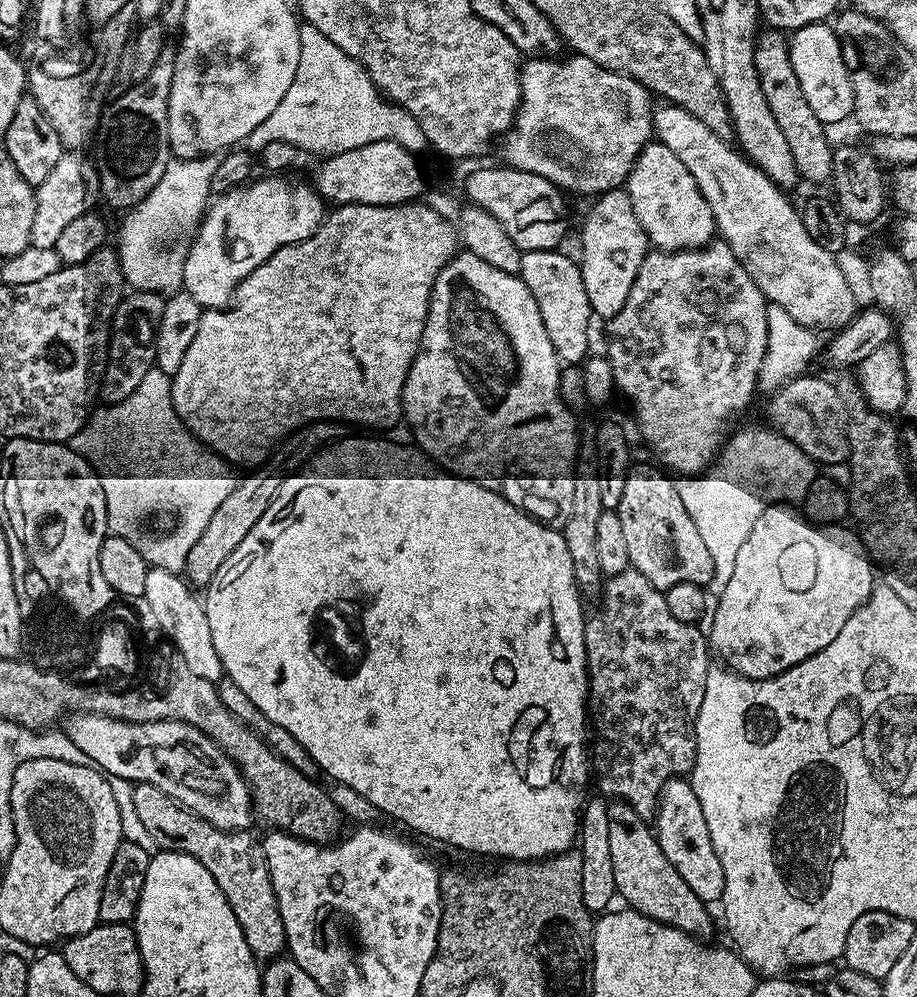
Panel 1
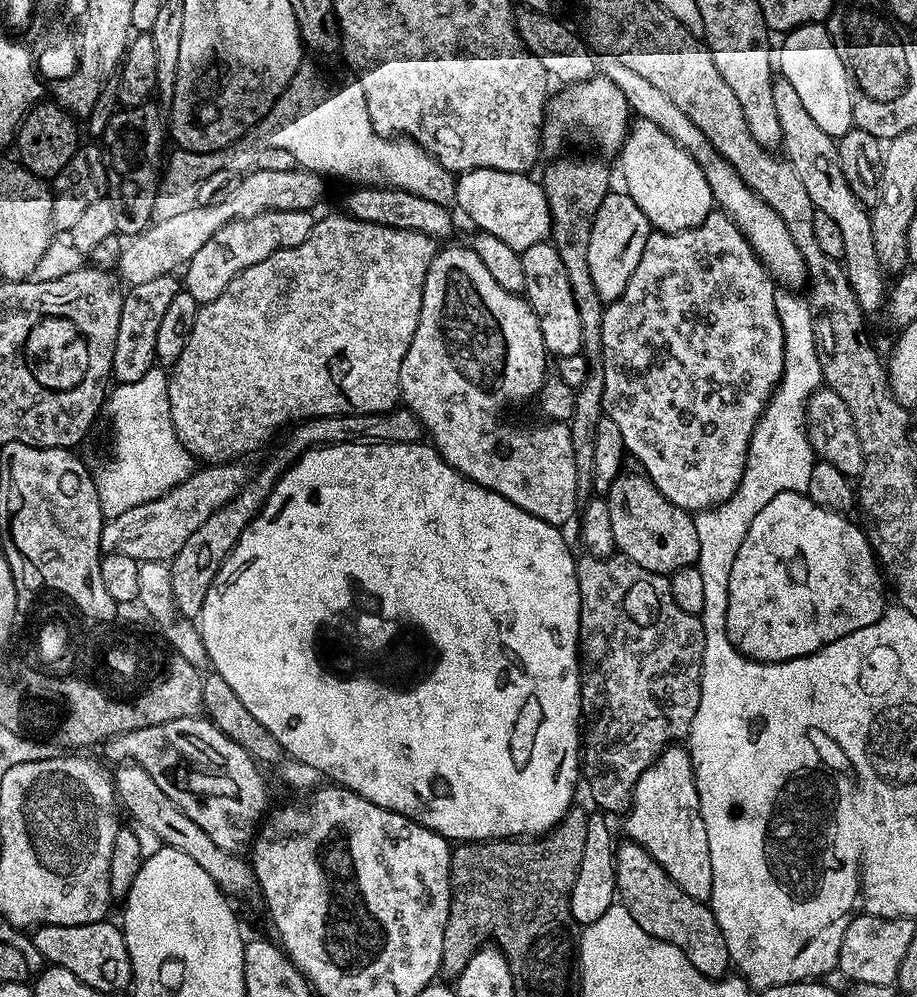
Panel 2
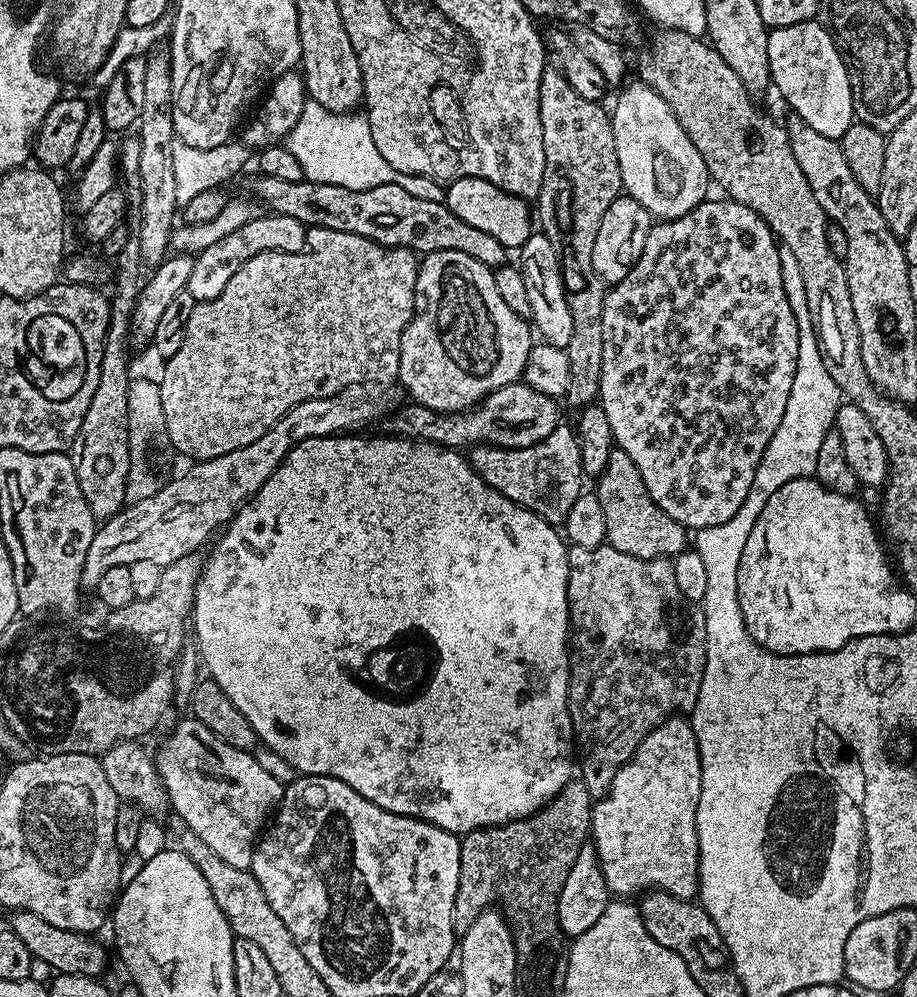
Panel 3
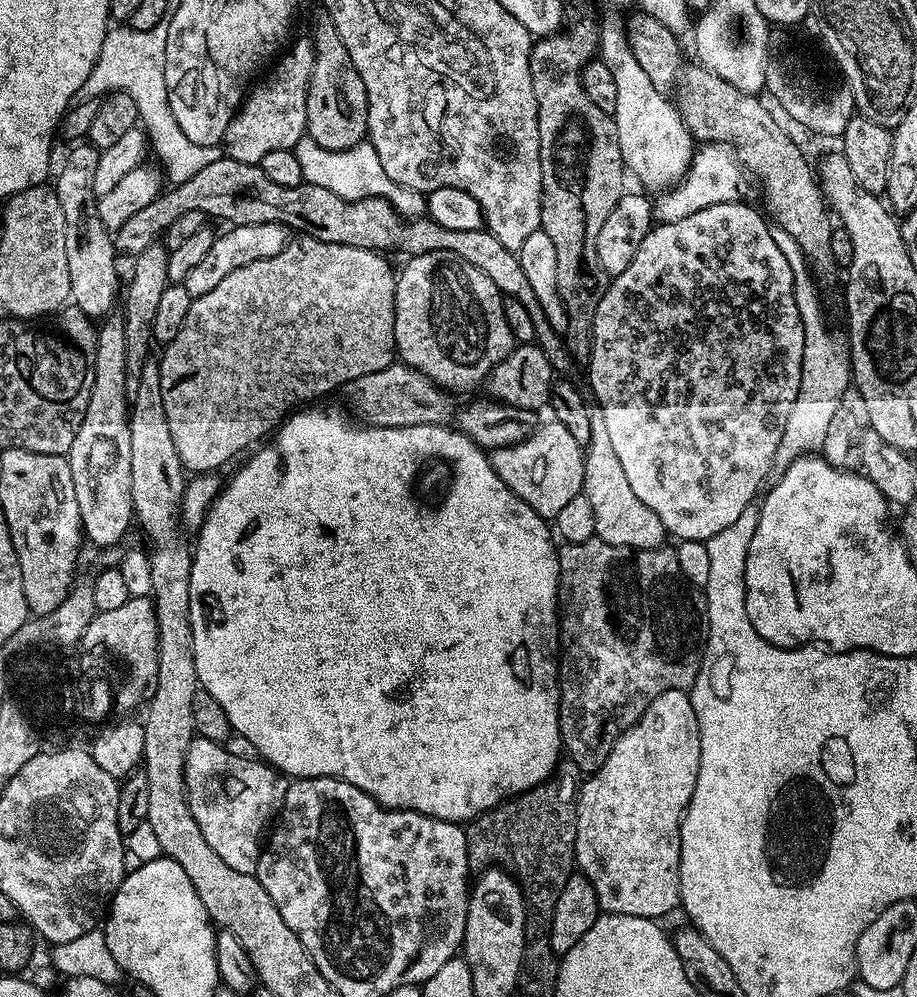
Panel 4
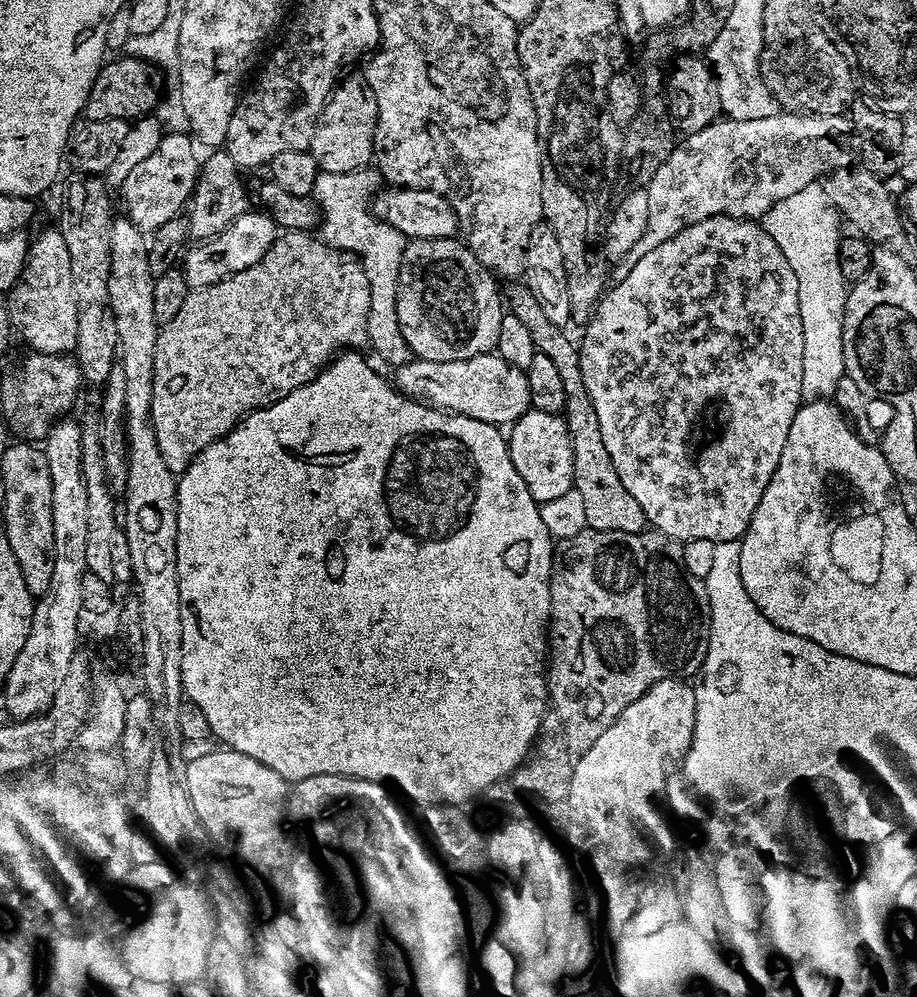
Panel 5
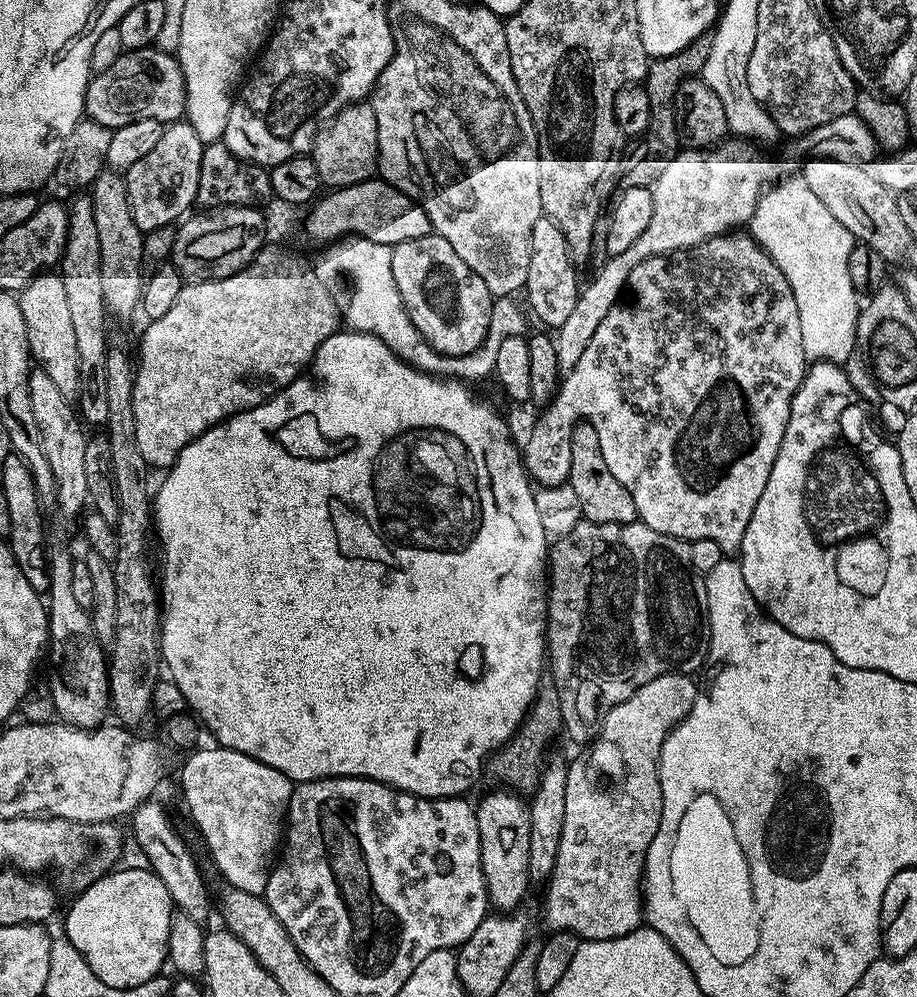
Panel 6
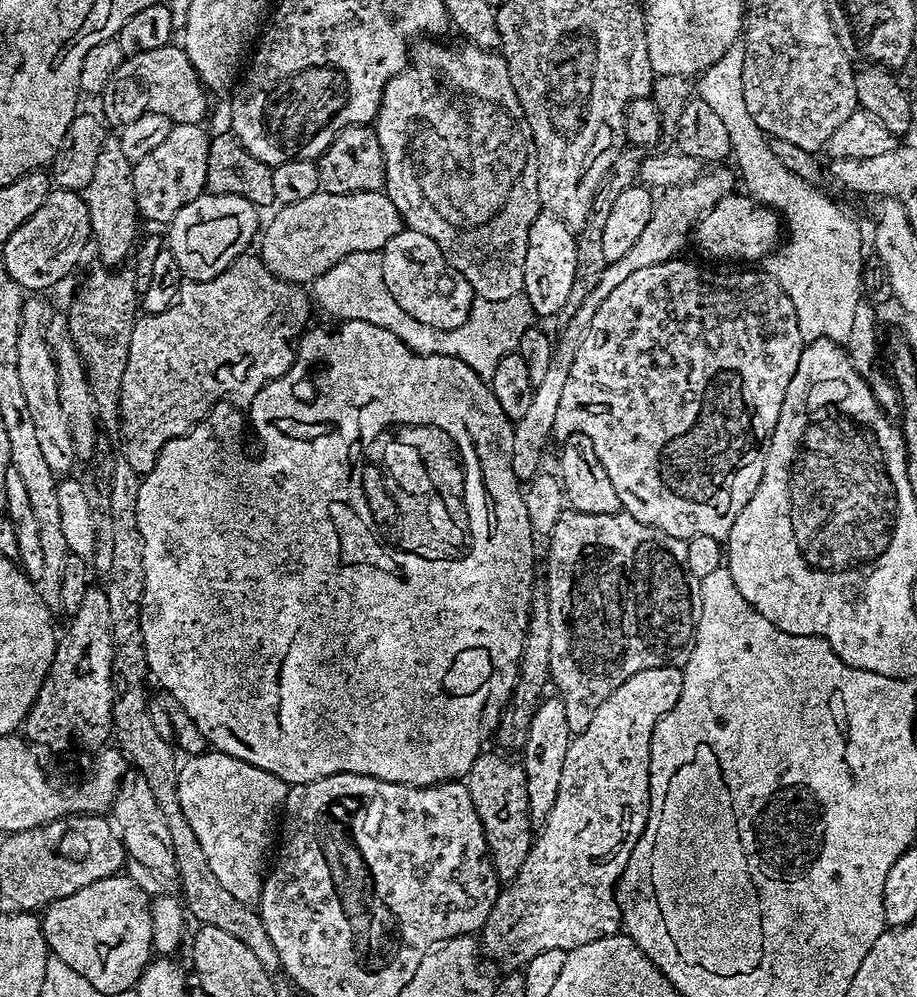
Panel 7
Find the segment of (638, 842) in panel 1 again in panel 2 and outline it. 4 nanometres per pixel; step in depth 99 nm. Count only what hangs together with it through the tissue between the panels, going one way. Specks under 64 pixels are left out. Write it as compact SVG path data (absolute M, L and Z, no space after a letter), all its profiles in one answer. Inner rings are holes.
M624 842L616 848L616 891L618 900L630 912L630 917L652 935L662 942L670 942L670 946L678 946L686 958L703 976L712 980L721 979L730 972L728 947L726 938L714 918L711 907L703 900L690 898L662 870L662 866L640 844Z

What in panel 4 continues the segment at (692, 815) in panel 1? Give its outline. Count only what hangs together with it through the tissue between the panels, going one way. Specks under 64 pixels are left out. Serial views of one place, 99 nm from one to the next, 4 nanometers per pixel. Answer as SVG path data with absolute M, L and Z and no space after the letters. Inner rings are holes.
M683 688L666 690L666 694L658 694L654 702L642 714L642 718L633 728L627 728L614 742L606 762L598 771L591 773L588 780L579 785L576 801L576 862L575 867L594 886L594 894L598 898L601 909L614 915L636 915L655 921L667 912L681 907L680 903L680 824L684 821L684 812L692 801L694 786L698 782L700 769L700 731L698 718L694 714L691 695Z

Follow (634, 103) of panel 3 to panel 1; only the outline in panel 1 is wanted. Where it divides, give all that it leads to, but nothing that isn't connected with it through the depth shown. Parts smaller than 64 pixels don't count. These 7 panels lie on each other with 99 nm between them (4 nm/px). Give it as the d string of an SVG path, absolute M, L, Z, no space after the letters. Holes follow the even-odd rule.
M659 142L644 145L632 173L626 181L626 191L632 200L634 214L648 236L653 249L662 252L687 252L689 248L702 248L712 243L717 235L714 214L694 182L694 174L686 170L682 158L674 155Z

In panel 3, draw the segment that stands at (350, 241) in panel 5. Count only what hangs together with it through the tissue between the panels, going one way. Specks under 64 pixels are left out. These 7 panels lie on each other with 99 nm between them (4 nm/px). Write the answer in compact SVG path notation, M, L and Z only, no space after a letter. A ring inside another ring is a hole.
M311 98L305 99L302 116L286 137L286 146L298 163L302 165L305 180L322 182L330 186L346 186L346 190L370 190L383 184L402 186L414 198L430 198L430 202L445 203L446 188L441 181L431 180L425 176L411 176L396 172L374 146L370 134L370 122L364 114L341 114L318 106Z

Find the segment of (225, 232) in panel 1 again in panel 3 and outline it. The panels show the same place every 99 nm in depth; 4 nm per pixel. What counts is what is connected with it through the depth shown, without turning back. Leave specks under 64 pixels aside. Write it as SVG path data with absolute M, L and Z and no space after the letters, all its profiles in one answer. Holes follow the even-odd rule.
M260 214L255 220L246 222L246 226L241 226L239 230L234 230L234 234L226 234L226 238L214 242L214 246L206 246L192 260L192 269L190 270L190 282L186 291L191 294L198 302L201 300L213 300L226 290L226 282L250 262L263 252L303 252L304 243L308 237L308 228L298 222L298 218L289 216L277 216L275 214Z

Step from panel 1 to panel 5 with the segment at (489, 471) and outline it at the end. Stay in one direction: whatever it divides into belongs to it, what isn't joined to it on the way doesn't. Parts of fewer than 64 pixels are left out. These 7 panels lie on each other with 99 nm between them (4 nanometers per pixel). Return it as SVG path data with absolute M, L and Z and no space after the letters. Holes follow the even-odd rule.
M456 238L409 239L400 263L396 305L398 322L402 326L402 332L413 355L422 360L469 360L492 352L498 342L498 330L506 315L506 308L502 303L502 292L500 296L496 283L498 283L497 277L480 265L467 243ZM529 410L521 420L511 425L506 439L512 450L513 465L522 474L530 494L536 501L558 498L573 488L576 479L574 450L568 433L568 421L563 415Z

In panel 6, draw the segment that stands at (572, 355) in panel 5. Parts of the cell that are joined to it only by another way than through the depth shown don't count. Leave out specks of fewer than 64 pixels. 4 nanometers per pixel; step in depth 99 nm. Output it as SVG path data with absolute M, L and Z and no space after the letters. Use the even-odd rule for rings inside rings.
M587 422L572 424L572 437L570 438L570 474L567 483L572 485L574 494L578 494L578 502L582 506L583 519L595 524L635 524L638 517L634 498L610 474L610 466L606 466L606 458L602 458L602 446L598 446L598 430Z

